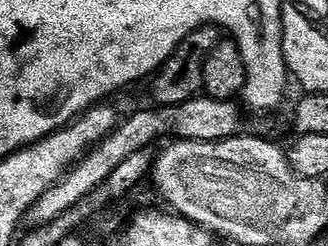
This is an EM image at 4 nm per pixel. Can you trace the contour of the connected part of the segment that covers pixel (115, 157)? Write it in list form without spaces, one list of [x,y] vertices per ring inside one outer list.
[[[195,96],[180,106],[161,106],[151,108],[152,110],[140,110],[137,114],[130,115],[125,122],[123,119],[116,129],[111,130],[97,146],[93,146],[59,182],[54,183],[28,209],[27,225],[35,228],[50,224],[103,184],[110,176],[110,172],[114,172],[114,168],[118,168],[118,164],[126,160],[126,156],[134,156],[134,152],[149,149],[153,145],[151,142],[156,142],[159,138],[169,137],[168,139],[185,142],[221,142],[227,138],[243,135],[245,111],[236,105],[235,101],[215,102],[207,96]]]

